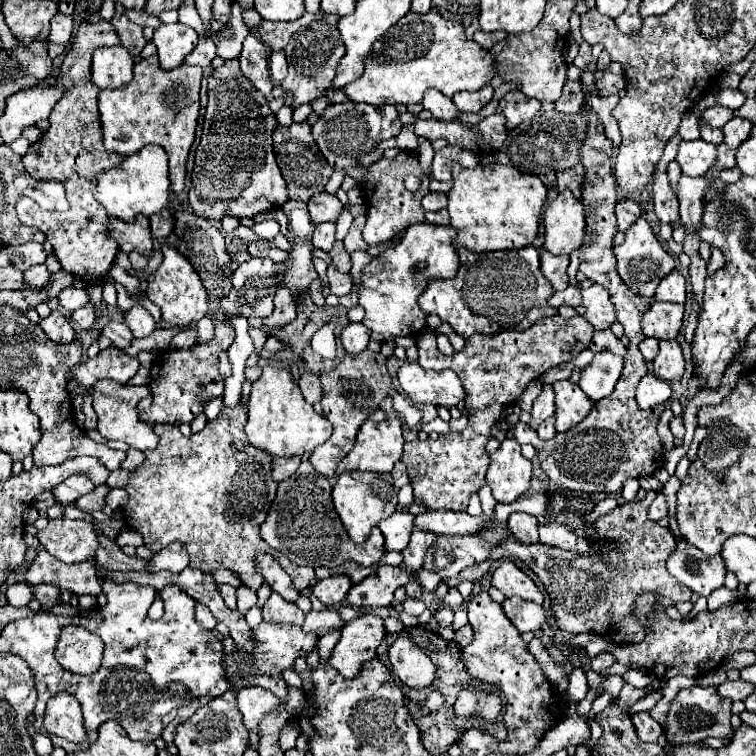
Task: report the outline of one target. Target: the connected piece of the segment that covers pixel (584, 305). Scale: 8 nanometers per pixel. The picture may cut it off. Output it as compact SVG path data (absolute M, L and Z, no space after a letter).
M591 285L587 289L581 289L583 301L577 307L577 313L585 317L595 329L609 329L615 321L615 309L609 301L609 293L601 285Z

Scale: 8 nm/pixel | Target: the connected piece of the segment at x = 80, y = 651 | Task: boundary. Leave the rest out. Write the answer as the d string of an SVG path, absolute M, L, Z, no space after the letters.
M65 625L61 629L55 657L61 667L77 675L91 675L99 669L103 657L103 641L81 625Z

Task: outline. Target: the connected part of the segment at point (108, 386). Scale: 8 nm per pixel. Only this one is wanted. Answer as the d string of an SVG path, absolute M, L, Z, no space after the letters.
M103 379L97 381L93 385L93 409L99 417L99 425L97 431L105 437L105 439L115 439L115 441L123 441L129 447L135 447L139 451L149 451L157 447L159 437L153 433L151 425L139 421L139 411L137 411L137 403L149 395L149 387L141 385L141 387L131 387L131 385L119 385L117 381L111 379Z

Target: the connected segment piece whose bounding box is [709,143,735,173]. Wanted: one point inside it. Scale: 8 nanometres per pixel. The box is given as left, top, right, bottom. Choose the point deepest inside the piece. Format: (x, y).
(726, 157)

